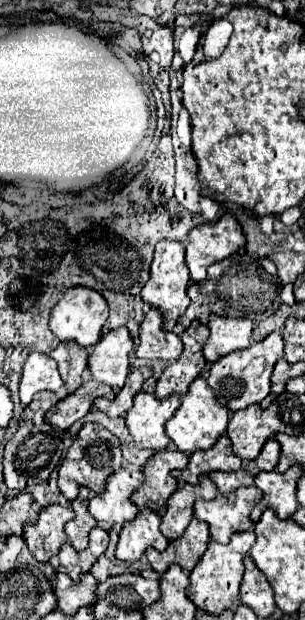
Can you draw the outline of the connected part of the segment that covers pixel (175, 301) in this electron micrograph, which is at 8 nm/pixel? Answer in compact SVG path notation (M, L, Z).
M160 240L154 250L154 260L150 266L150 280L142 288L142 300L160 308L164 314L164 330L172 330L178 322L178 318L186 312L190 306L190 298L186 294L188 288L188 266L184 262L184 244L176 240Z

